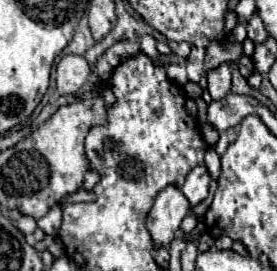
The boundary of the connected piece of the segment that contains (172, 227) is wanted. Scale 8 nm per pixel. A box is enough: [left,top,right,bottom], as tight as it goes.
[147,187,189,247]

